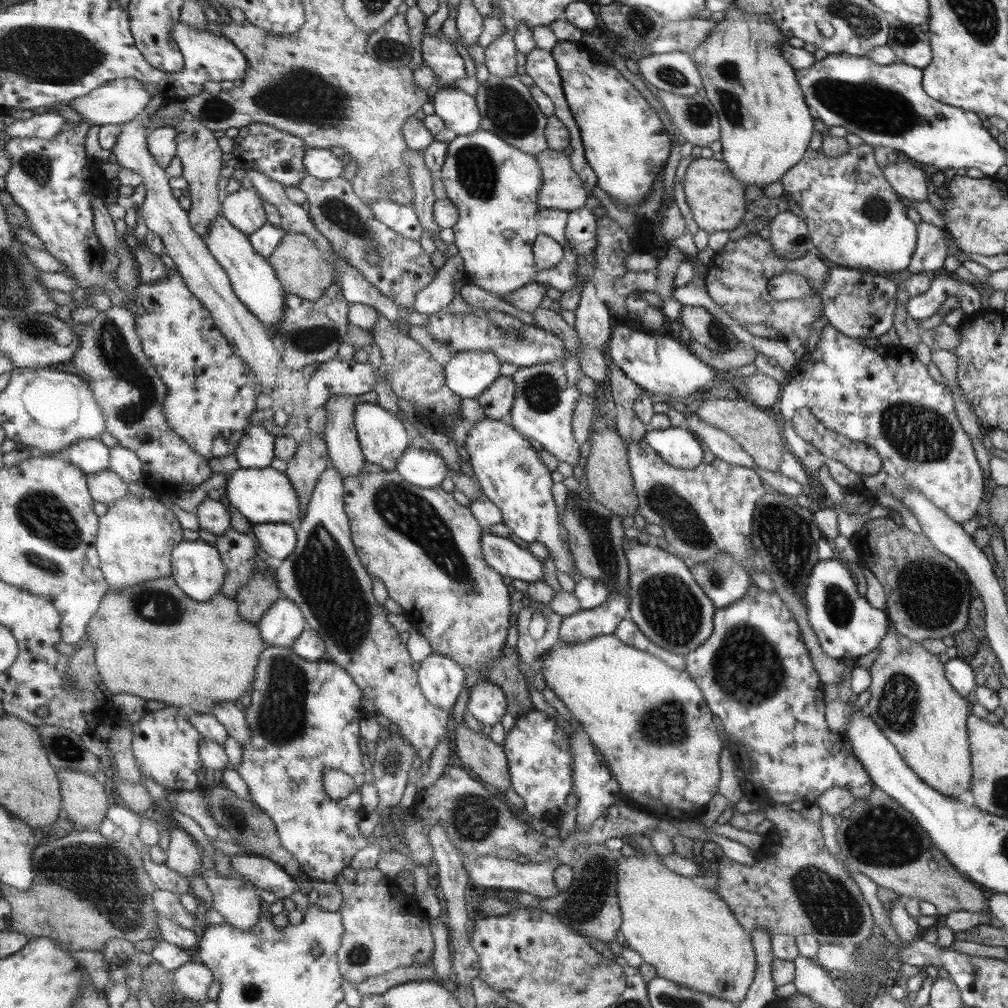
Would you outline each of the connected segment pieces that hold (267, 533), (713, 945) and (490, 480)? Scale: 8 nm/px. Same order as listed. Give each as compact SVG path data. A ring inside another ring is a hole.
M267 523L253 524L255 539L270 557L284 561L293 554L297 546L295 524Z
M618 853L616 858L616 897L621 911L621 934L623 934L625 939L625 946L637 952L643 963L651 965L656 970L657 977L665 977L665 980L677 981L686 987L697 989L699 992L736 1004L744 999L748 988L752 984L753 975L755 975L755 949L752 947L752 940L748 933L744 932L736 917L732 915L728 905L717 896L717 893L711 892L707 888L696 887L692 879L674 873L661 862L656 853L637 856L621 856Z
M485 417L468 425L464 449L482 496L500 510L502 523L526 543L541 542L556 568L571 576L575 562L571 562L565 542L559 536L557 508L551 496L551 476L525 437L506 420Z

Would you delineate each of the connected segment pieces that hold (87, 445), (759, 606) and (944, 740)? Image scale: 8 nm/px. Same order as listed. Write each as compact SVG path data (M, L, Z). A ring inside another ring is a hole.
M99 437L78 440L53 456L65 456L87 475L110 469L111 464L110 448Z
M750 584L745 591L745 594L736 600L729 606L716 609L715 614L712 616L712 634L708 636L703 644L700 644L689 655L685 655L685 671L693 676L693 680L697 680L697 686L701 690L701 694L705 696L705 704L709 704L713 716L717 716L719 722L723 725L725 730L725 738L727 743L731 744L730 754L733 756L732 761L737 764L737 768L741 768L742 778L745 780L743 784L752 784L757 790L765 790L765 794L769 796L769 800L776 804L785 804L791 802L802 802L807 805L813 800L821 797L829 788L847 788L847 791L851 793L854 801L857 799L867 799L873 791L874 785L872 780L868 777L868 773L865 772L863 765L859 760L851 758L851 754L845 750L845 742L843 742L843 734L833 732L825 724L823 720L823 694L819 690L819 678L815 674L815 670L811 668L811 662L809 662L809 656L807 656L807 649L803 642L799 642L799 636L797 636L797 623L791 620L791 614L789 609L781 602L781 599L774 593L768 592L754 584Z
M890 626L888 634L880 640L879 645L877 648L879 654L869 669L870 684L867 688L869 701L864 710L867 711L873 724L880 728L889 742L892 742L908 767L925 784L936 789L937 793L957 800L958 796L969 792L969 782L972 782L973 768L969 766L968 730L965 730L969 704L959 693L951 690L951 685L943 676L943 664L939 662L937 656L927 652L919 641L901 636Z

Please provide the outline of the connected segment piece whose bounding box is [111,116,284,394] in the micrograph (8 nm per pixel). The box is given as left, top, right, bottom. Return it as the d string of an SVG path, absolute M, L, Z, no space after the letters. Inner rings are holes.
M135 117L124 124L124 129L118 143L111 152L115 162L123 168L130 168L141 175L143 186L147 188L147 199L141 206L141 218L147 228L158 234L164 241L167 259L184 277L188 287L204 302L212 318L221 332L232 342L234 351L256 372L258 379L266 388L266 393L277 385L279 364L284 360L277 341L270 335L267 328L239 300L234 288L221 264L213 257L207 242L197 232L194 232L190 222L189 212L179 206L179 200L173 196L169 186L169 177L149 148L146 117Z

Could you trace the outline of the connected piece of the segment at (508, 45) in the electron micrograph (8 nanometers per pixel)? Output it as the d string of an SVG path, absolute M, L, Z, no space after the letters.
M509 31L497 35L496 39L484 48L484 64L488 74L497 75L497 78L516 76L515 50Z

